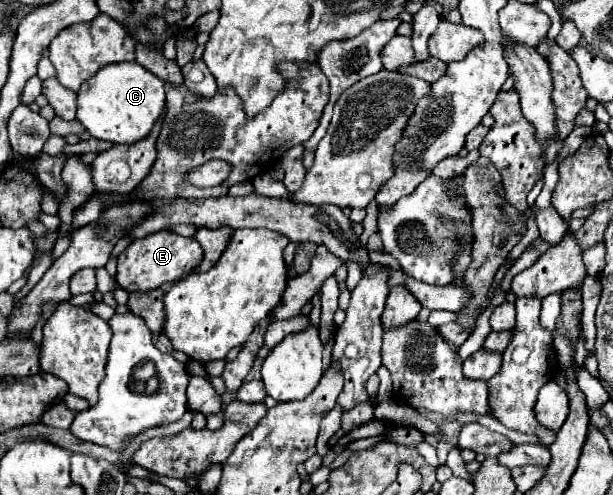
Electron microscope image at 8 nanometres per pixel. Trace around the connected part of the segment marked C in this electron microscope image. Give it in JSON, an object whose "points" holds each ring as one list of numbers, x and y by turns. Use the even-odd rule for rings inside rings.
{"points":[[121,62,115,66,105,66,95,74,95,78,89,78,83,82,77,94,77,120,87,128,87,132,93,138,107,140,113,144,135,144,143,138,147,138,153,130,153,124,159,120,159,116,165,110,165,86,163,80,139,66,137,62]]}

